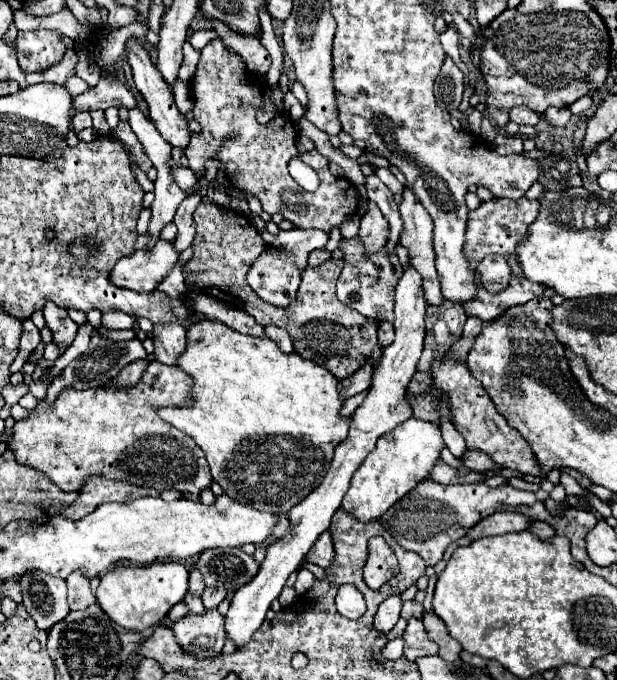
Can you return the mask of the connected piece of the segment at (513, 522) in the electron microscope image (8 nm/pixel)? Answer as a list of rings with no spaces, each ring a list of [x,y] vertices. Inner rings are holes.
[[[494,512],[492,516],[480,520],[468,536],[472,540],[484,538],[484,536],[496,536],[496,534],[506,534],[506,532],[524,532],[532,524],[530,516],[524,516],[520,512]]]

